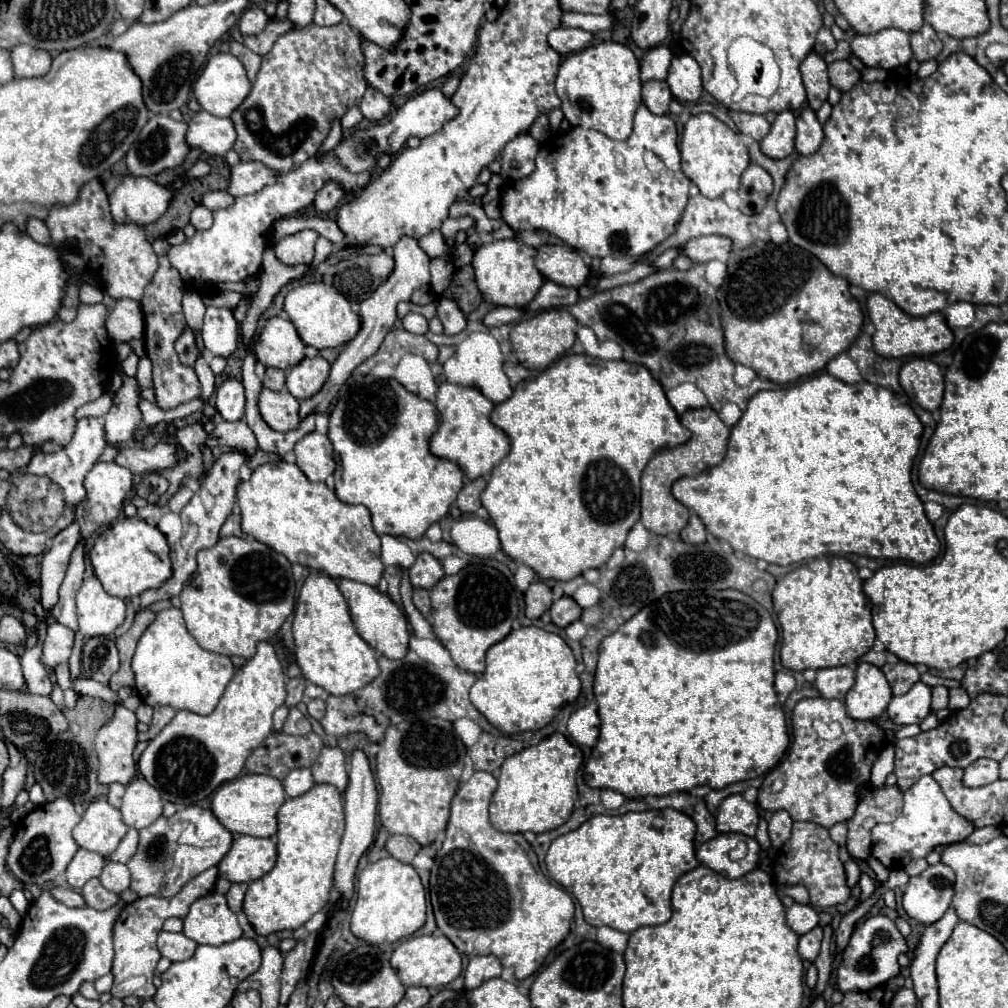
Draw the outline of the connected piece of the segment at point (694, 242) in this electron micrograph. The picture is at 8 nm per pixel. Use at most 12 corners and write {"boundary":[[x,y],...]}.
{"boundary":[[707,235],[685,243],[679,255],[693,263],[727,261],[731,241]]}

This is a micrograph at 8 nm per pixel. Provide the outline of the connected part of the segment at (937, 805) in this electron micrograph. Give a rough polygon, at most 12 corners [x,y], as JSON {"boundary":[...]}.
{"boundary":[[931,775],[875,825],[871,853],[889,871],[973,833]]}

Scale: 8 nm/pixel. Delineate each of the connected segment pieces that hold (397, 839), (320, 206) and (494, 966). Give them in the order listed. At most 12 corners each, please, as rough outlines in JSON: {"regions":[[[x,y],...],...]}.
{"regions":[[[391,835],[387,849],[395,859],[411,863],[421,845],[411,837]],[[327,181],[315,195],[315,209],[327,213],[343,199],[341,183]],[[475,955],[465,969],[465,989],[501,975],[495,955]]]}

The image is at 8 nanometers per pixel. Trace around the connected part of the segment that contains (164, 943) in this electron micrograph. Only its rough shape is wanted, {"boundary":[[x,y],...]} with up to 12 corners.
{"boundary":[[161,931],[161,955],[169,961],[193,957],[197,943],[183,933]]}

